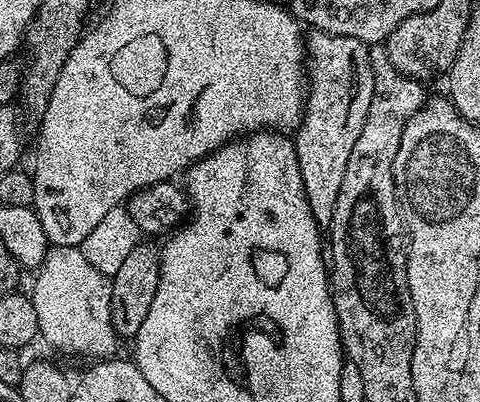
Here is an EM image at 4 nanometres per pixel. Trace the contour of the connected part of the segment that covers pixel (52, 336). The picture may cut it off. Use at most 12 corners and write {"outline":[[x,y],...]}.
{"outline":[[49,249],[29,297],[55,350],[112,357],[111,284]]}

